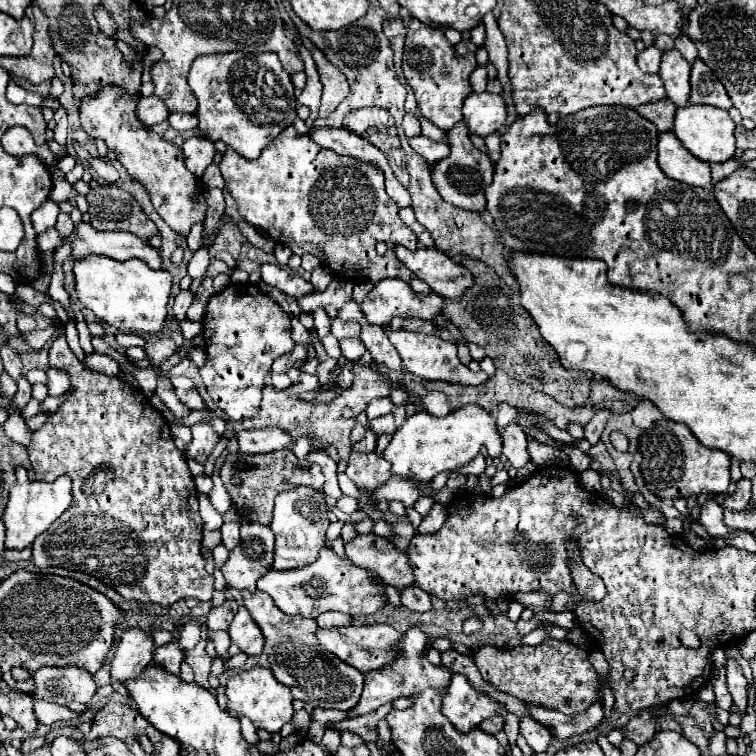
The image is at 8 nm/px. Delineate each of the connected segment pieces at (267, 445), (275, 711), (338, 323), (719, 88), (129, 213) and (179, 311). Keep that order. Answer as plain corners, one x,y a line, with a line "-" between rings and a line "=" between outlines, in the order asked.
251,429
251,431
237,433
239,451
245,455
277,451
277,449
283,449
289,441
291,437
281,429
=
253,667
249,671
237,673
229,679
227,683
227,711
231,711
233,715
241,717
249,717
257,729
267,729
269,733
273,731
281,731
281,727
291,721
293,717
293,695
291,695
291,687
285,687
283,683
279,683
273,673
265,667
=
340,318
334,319
335,324
331,324
331,333
337,338
360,337
361,326
357,322
346,322
=
697,59
691,69
691,103
705,103
719,109
729,109
733,105
725,87
703,59
=
115,185
89,191
87,201
91,227
97,231
131,231
141,239
159,235
157,225
143,213
137,199
=
183,289
183,291
175,297
173,315
175,315
177,319
185,319
185,311
187,311
187,307
193,303
193,299
195,299
195,295
193,295
189,289

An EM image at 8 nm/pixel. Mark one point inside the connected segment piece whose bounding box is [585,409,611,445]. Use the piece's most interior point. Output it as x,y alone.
593,429

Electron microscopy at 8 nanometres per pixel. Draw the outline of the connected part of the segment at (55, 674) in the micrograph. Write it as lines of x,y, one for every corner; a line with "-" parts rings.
43,667
35,675
35,699
45,699
57,705
79,701
87,705
97,691
93,675
79,667

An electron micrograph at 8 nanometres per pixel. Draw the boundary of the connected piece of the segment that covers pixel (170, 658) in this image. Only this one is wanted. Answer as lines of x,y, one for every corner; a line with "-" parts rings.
173,641
173,643
167,643
163,647
157,647
155,653
153,653
153,665
169,671
169,673
175,673
179,675
179,665
181,661
185,659
185,653
181,651
181,647

